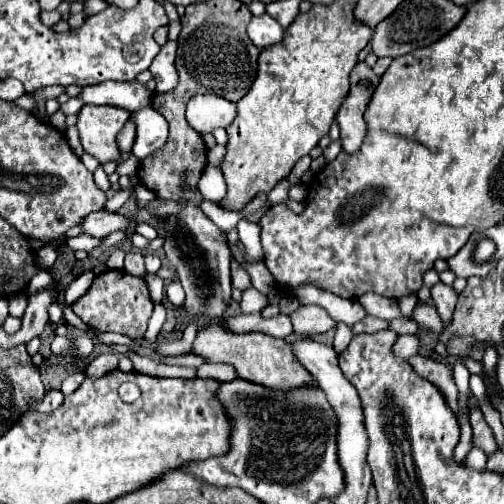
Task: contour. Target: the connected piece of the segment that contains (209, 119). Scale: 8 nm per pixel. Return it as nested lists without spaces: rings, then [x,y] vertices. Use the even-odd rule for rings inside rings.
[[[195,94],[187,102],[187,122],[199,134],[209,134],[219,126],[229,126],[235,118],[235,104],[215,94]]]

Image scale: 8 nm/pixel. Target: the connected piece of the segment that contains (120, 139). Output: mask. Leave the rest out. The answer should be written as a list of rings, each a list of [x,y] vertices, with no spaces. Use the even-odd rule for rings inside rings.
[[[129,120],[129,122],[121,128],[121,132],[117,134],[117,146],[119,146],[119,150],[121,150],[123,154],[129,154],[129,152],[131,152],[131,146],[133,146],[133,140],[135,140],[135,126],[133,126],[133,122]]]

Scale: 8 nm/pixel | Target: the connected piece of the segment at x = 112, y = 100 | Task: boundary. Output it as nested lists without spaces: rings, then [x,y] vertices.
[[[103,82],[97,86],[85,86],[77,98],[81,98],[83,104],[109,104],[133,112],[151,106],[151,96],[153,94],[139,82]]]

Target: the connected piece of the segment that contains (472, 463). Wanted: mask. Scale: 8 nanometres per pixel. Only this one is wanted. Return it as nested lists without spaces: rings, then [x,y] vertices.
[[[473,447],[464,460],[464,464],[476,471],[486,470],[486,454],[479,448]]]

